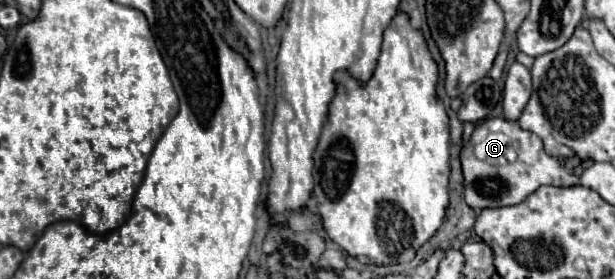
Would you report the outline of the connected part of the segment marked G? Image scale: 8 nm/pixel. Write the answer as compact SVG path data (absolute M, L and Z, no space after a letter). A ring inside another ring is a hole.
M501 117L485 119L475 127L469 143L465 143L461 149L461 165L465 177L465 203L477 213L481 209L517 205L543 185L579 185L579 177L565 171L555 157L545 153L543 143L535 133L523 131L515 121L507 121ZM495 177L499 177L499 181ZM493 189L497 189L495 195Z

